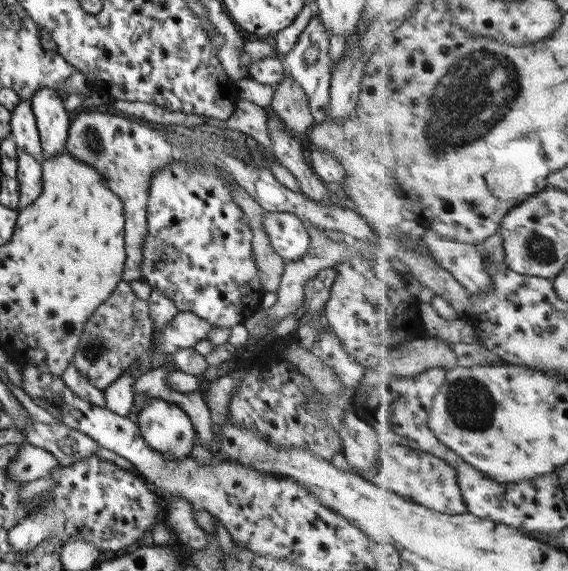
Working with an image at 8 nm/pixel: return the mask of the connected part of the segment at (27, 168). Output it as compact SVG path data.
M24 151L16 152L16 179L18 184L18 209L33 203L41 191L40 160L27 155Z

